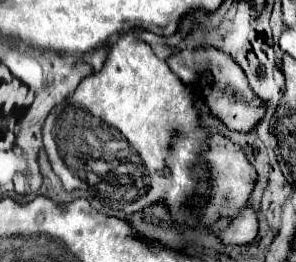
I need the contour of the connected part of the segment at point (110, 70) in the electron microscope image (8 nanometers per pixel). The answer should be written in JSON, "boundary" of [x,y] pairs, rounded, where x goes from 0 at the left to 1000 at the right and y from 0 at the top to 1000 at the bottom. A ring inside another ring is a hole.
{"boundary":[[[426,126],[426,134],[412,134],[392,164],[378,164],[372,187],[365,187],[365,225],[358,225],[351,256],[345,256],[331,279],[311,279],[304,294],[277,302],[270,324],[264,324],[264,340],[250,347],[250,363],[243,363],[236,378],[223,378],[196,416],[182,416],[182,431],[169,431],[169,447],[162,447],[155,469],[149,469],[149,569],[155,569],[155,584],[162,584],[162,607],[169,607],[169,630],[176,630],[182,660],[203,676],[209,706],[216,706],[230,729],[250,729],[250,721],[284,721],[284,729],[291,729],[291,721],[324,721],[338,744],[365,744],[365,760],[378,760],[385,790],[392,790],[392,798],[412,798],[419,813],[466,813],[466,805],[480,805],[480,798],[493,798],[493,790],[507,790],[507,782],[520,782],[520,775],[547,775],[547,782],[568,790],[568,813],[574,813],[574,828],[581,828],[595,851],[635,859],[635,866],[689,866],[689,874],[703,874],[703,866],[716,866],[743,828],[770,828],[770,859],[764,859],[750,882],[736,882],[736,905],[743,905],[750,935],[838,935],[838,927],[851,927],[858,905],[872,897],[872,821],[865,821],[865,805],[845,790],[845,737],[851,737],[858,698],[865,698],[865,645],[858,645],[851,622],[838,615],[824,569],[818,569],[811,553],[797,553],[791,538],[777,538],[770,523],[743,515],[730,492],[716,492],[716,485],[682,485],[682,477],[676,477],[676,431],[669,431],[669,416],[655,408],[649,340],[642,340],[635,324],[622,324],[615,309],[601,309],[601,294],[581,279],[581,263],[568,256],[568,240],[547,233],[547,225],[534,225],[534,218],[514,202],[514,187],[507,187],[493,164],[466,156],[446,126]],[[669,615],[696,622],[703,645],[716,653],[716,683],[709,683],[703,706],[676,706],[669,683],[655,676],[655,630],[662,630]],[[568,637],[574,637],[574,668],[561,676],[554,653],[561,653]],[[669,744],[689,744],[689,752],[696,752],[696,782],[682,790],[682,836],[655,836],[655,821],[649,821],[649,798],[662,790],[655,752],[669,752]]]}

